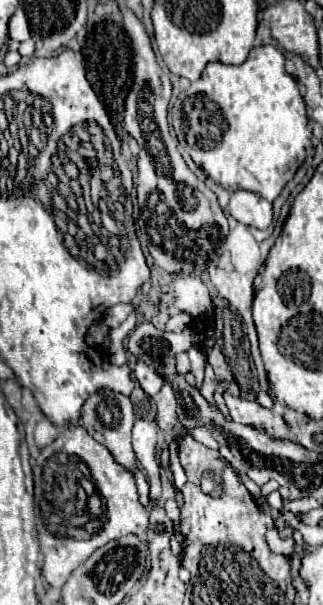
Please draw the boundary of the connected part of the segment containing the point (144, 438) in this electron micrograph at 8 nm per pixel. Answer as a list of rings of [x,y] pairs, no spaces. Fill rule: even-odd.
[[[137,420],[133,426],[133,450],[139,464],[147,472],[149,508],[155,508],[161,498],[161,480],[159,480],[159,462],[155,454],[155,444],[157,444],[157,424]]]

